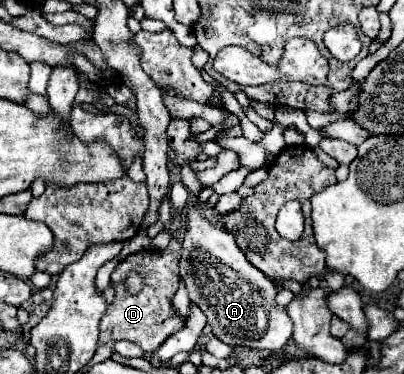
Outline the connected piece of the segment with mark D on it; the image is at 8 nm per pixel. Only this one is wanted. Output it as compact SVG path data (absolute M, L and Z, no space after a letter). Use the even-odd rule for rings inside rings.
M175 238L169 242L167 250L163 250L163 252L149 254L149 250L141 250L137 254L127 256L123 262L119 262L115 272L111 274L111 282L115 284L115 298L113 298L111 306L107 308L105 316L101 318L99 344L105 344L109 340L113 340L113 342L129 340L129 342L135 342L137 346L141 346L145 352L153 352L171 334L181 330L183 318L173 310L173 306L169 302L179 286L179 242ZM131 270L139 272L143 278L143 288L139 294L129 294L123 286L125 278Z

